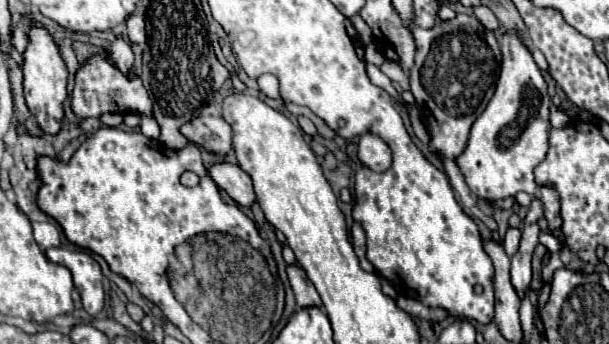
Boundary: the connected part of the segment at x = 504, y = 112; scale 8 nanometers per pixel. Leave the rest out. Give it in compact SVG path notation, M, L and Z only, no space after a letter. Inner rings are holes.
M505 31L499 37L499 47L503 59L495 95L473 123L469 143L457 157L457 167L461 169L465 183L481 201L503 199L519 191L535 193L537 183L533 169L545 159L549 149L551 99L547 93L547 83L521 33Z

